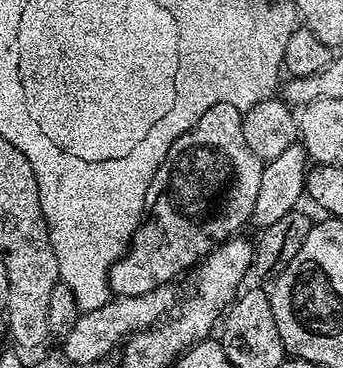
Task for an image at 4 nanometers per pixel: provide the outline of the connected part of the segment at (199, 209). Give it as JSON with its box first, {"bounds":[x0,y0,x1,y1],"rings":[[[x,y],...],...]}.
{"bounds":[107,103,264,297],"rings":[[[217,103],[217,107],[209,107],[209,111],[197,119],[195,126],[177,138],[173,147],[169,147],[165,159],[153,175],[145,195],[143,220],[131,236],[126,253],[111,264],[107,282],[112,294],[117,297],[143,297],[145,291],[153,291],[153,287],[170,285],[178,273],[197,265],[218,242],[236,234],[241,225],[254,218],[263,167],[264,162],[259,161],[257,155],[249,151],[249,143],[245,143],[241,110],[233,107],[233,103]]]}

